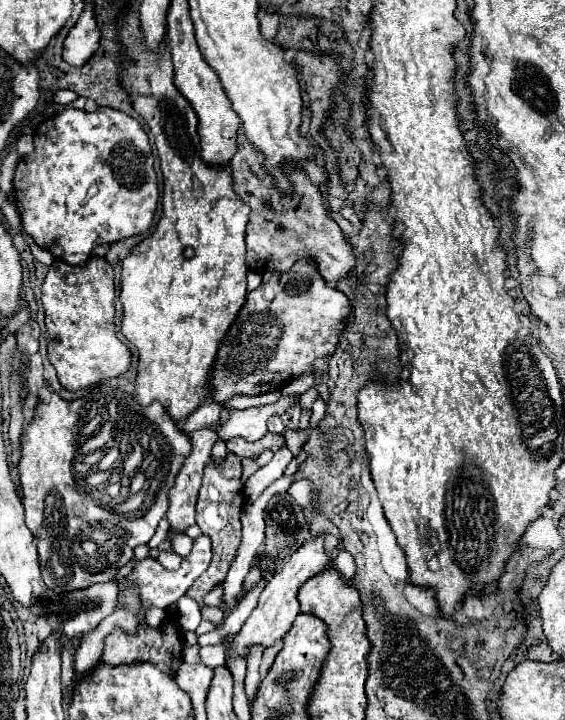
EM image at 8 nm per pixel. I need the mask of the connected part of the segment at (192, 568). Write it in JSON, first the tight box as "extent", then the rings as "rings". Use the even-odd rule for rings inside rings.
{"extent":[121,535,211,609],"rings":[[[199,535],[195,541],[193,541],[193,551],[191,555],[187,555],[181,563],[181,567],[177,571],[167,571],[165,567],[161,567],[155,559],[147,557],[143,561],[139,561],[133,569],[131,575],[127,575],[123,581],[121,581],[121,589],[125,589],[127,585],[137,585],[139,587],[139,593],[141,593],[141,601],[143,601],[143,609],[147,607],[161,607],[161,609],[167,609],[169,605],[177,603],[181,595],[185,595],[185,591],[193,585],[193,581],[207,571],[209,567],[209,561],[211,561],[211,541],[207,535]]]}

